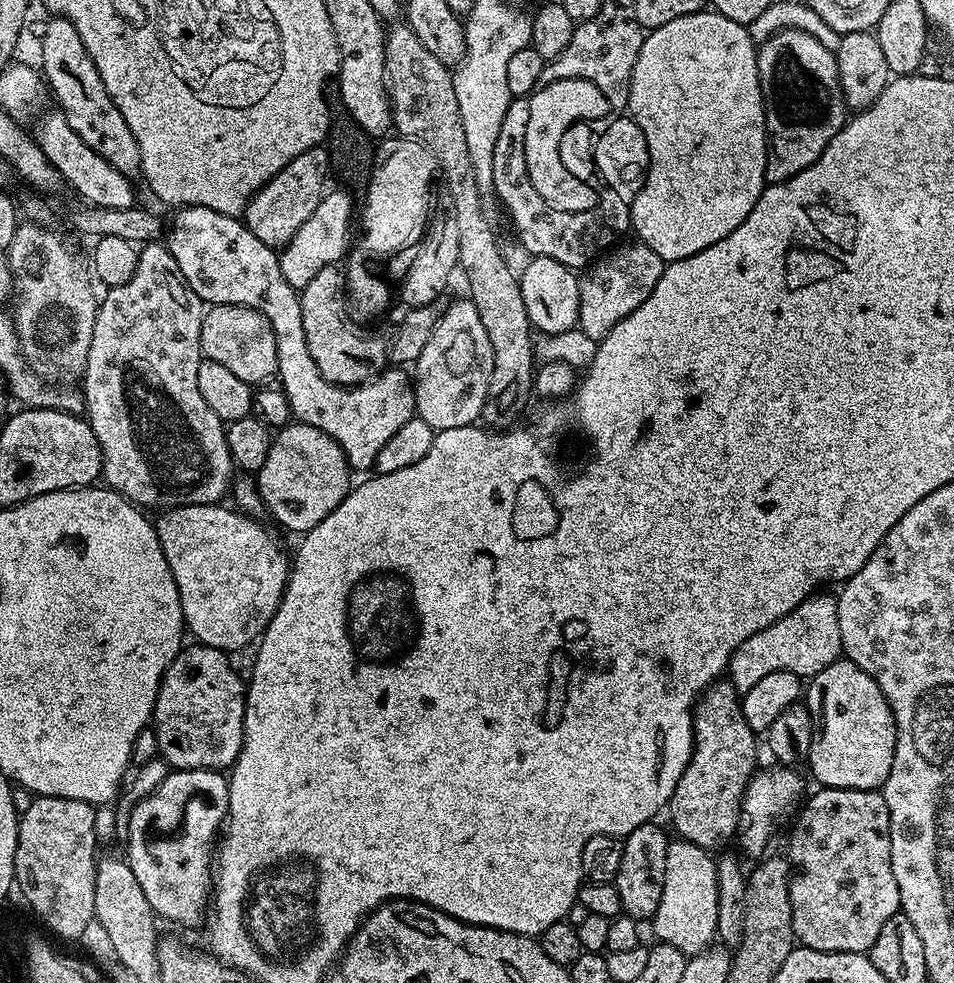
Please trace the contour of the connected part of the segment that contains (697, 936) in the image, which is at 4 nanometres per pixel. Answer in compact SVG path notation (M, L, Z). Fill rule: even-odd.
M679 838L673 839L667 848L662 899L652 923L661 943L670 944L687 956L704 951L717 935L717 870L715 859L710 856L707 849Z

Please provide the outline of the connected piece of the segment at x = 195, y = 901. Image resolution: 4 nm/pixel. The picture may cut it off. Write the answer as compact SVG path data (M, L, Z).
M210 768L169 771L166 782L132 807L126 859L161 921L192 928L205 919L214 892L214 849L227 819L228 776Z

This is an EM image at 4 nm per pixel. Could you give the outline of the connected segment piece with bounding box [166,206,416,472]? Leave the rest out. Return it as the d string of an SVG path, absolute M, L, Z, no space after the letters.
M184 206L179 209L176 217L170 220L170 231L166 236L166 247L170 254L174 254L174 262L178 262L178 270L182 270L182 278L198 294L205 305L233 304L234 306L246 306L257 308L270 322L270 326L276 335L278 346L278 373L279 387L284 389L286 398L290 402L290 410L293 417L299 423L309 424L334 438L340 449L344 451L344 457L348 459L349 469L364 472L371 469L376 463L378 453L406 422L410 422L416 416L416 390L413 387L414 380L408 376L403 367L388 366L367 384L345 386L332 384L314 366L314 358L310 358L310 349L306 346L306 334L302 331L302 306L300 305L300 293L297 289L282 278L282 266L277 249L266 246L262 238L258 238L235 216L218 214L214 210L202 207Z

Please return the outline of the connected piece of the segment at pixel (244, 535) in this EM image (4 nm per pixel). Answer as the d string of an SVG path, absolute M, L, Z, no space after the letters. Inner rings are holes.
M223 503L215 504L195 504L194 506L182 506L181 508L169 508L159 513L160 517L155 517L156 533L162 542L162 554L166 554L166 562L170 562L170 574L174 574L174 582L178 586L178 598L182 602L182 610L184 611L184 623L187 631L192 632L199 643L217 648L229 654L235 654L239 648L255 645L268 629L268 623L274 618L274 614L280 605L280 599L284 597L284 587L288 585L288 574L290 571L290 556L283 552L276 545L276 540L263 528L259 523L259 519L245 516L233 507L227 506L223 508Z

